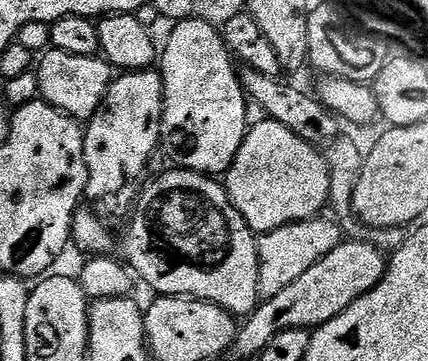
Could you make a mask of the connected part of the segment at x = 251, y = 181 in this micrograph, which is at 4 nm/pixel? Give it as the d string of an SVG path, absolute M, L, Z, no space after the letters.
M264 117L261 123L253 122L248 129L248 136L242 141L234 161L228 166L222 182L234 209L242 213L246 225L254 233L263 233L282 229L282 225L290 225L298 221L317 218L323 207L327 208L330 203L330 173L328 172L328 160L323 154L320 155L313 144L302 141L286 125L278 121Z

